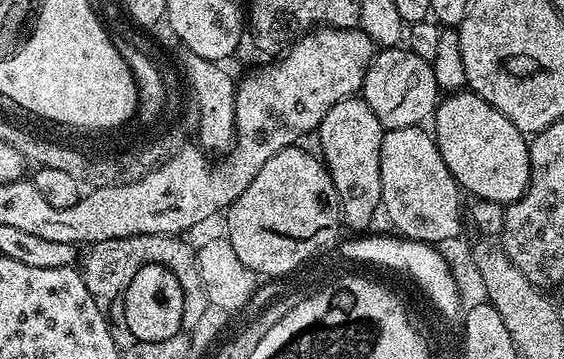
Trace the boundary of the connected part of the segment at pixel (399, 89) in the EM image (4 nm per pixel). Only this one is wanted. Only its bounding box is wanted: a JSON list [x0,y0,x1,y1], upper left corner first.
[361,48,441,131]

